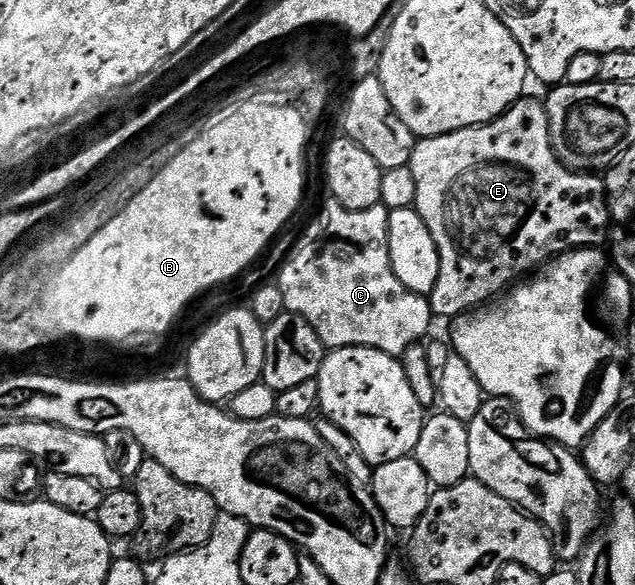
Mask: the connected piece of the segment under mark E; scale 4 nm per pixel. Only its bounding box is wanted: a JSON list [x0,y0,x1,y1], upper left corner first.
[411,96,609,320]

